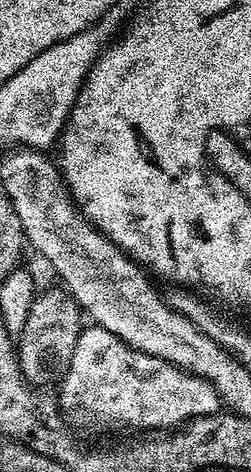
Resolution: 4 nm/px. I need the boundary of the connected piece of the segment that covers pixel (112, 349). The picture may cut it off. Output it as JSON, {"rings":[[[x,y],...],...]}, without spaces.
{"rings":[[[88,327],[80,329],[73,364],[63,377],[63,391],[57,394],[64,415],[79,422],[96,418],[107,426],[139,430],[135,432],[170,432],[193,418],[220,413],[219,393],[213,384],[157,356],[134,350],[105,328]]]}

